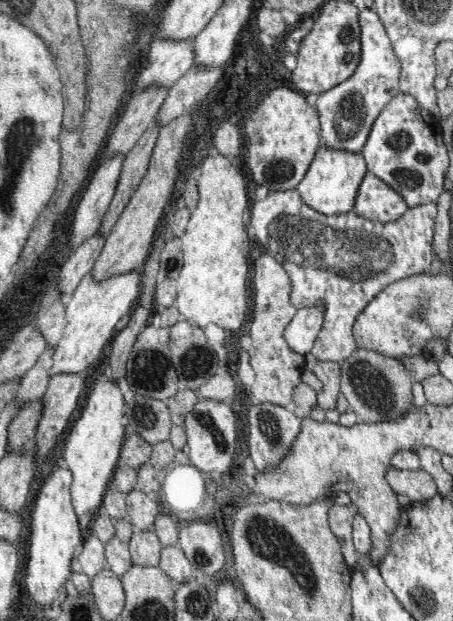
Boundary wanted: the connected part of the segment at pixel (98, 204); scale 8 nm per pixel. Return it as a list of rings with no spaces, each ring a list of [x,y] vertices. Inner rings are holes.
[[[127,154],[113,155],[105,159],[95,171],[87,189],[83,191],[81,200],[75,207],[71,236],[68,241],[72,250],[97,232],[105,211],[111,206],[120,179],[119,173],[126,158]]]

